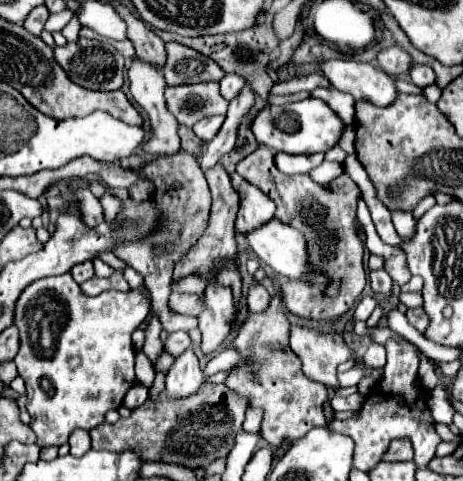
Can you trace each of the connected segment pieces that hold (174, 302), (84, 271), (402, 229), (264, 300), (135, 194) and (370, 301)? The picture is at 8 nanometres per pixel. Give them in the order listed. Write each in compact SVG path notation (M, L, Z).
M172 292L170 296L170 308L178 314L188 314L188 316L198 316L204 308L204 294L182 294L182 292Z
M82 262L82 264L74 266L74 268L70 268L70 274L72 274L72 278L74 278L78 284L82 284L82 282L86 282L88 278L94 276L94 266L92 266L92 262Z
M396 210L396 212L392 214L392 222L394 222L396 232L400 234L402 240L412 240L412 238L414 238L414 232L416 232L416 218L414 218L410 212Z
M252 284L248 290L248 308L250 312L264 312L270 304L270 294L262 284Z
M140 180L140 182L134 184L128 192L130 192L130 198L132 198L132 200L142 202L142 200L150 200L150 192L154 192L154 186L152 186L148 180Z
M364 296L354 310L354 320L368 320L368 316L372 314L372 310L376 308L376 302L372 296Z

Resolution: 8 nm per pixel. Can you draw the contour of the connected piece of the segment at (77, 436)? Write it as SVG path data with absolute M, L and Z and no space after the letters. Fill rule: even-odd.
M74 430L70 434L68 444L70 444L70 454L72 456L76 456L76 458L84 456L90 450L90 436L88 436L86 430Z

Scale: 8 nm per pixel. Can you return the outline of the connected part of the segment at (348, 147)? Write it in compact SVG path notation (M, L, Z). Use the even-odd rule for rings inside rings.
M348 126L340 138L340 148L346 152L346 154L354 154L354 128Z

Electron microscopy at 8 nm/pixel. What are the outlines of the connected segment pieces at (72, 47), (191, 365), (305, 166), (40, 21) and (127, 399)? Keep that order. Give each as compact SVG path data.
M80 38L80 46L78 42L68 42L66 46L56 46L54 48L54 60L58 60L58 64L64 68L64 72L70 76L72 82L76 82L78 86L84 86L88 90L118 90L122 88L122 74L124 74L124 58L118 54L118 68L114 62L114 48L106 46L98 40L90 42L86 38Z
M188 348L184 354L180 354L166 374L166 396L172 400L182 400L186 396L192 396L198 392L198 388L204 384L204 374L198 366L198 358L192 348Z
M274 152L274 164L282 174L306 174L318 164L322 164L324 154L310 154L310 156L294 156L286 152Z
M42 4L42 6L36 6L30 14L28 14L28 18L26 18L26 22L24 22L24 28L28 30L28 32L32 32L34 36L40 36L40 32L44 30L44 22L48 20L48 8Z
M138 384L138 386L132 386L132 388L130 388L130 392L124 396L124 402L122 402L122 404L124 404L126 408L134 410L134 408L142 406L142 404L146 402L146 398L148 398L148 388L142 386L142 384Z

